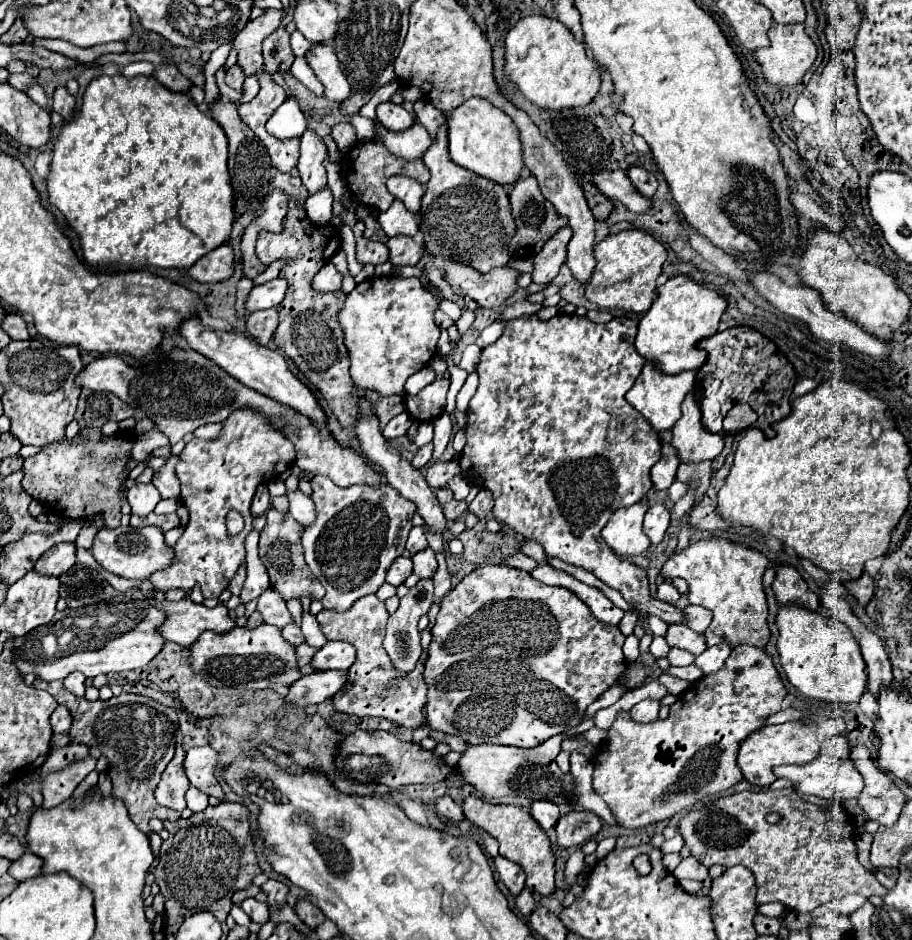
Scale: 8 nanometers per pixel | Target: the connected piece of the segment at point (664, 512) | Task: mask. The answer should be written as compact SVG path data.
M654 504L646 510L644 516L644 534L650 538L652 544L658 544L664 538L664 532L670 524L670 512L662 504Z

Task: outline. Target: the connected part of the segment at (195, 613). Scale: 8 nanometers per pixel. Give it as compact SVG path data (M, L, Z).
M188 596L182 600L162 600L156 602L158 610L164 610L168 614L168 622L160 626L160 634L164 634L166 640L172 640L180 646L190 646L200 632L214 630L214 632L228 632L234 628L234 620L228 616L226 606L214 606L206 608L204 604L192 602Z

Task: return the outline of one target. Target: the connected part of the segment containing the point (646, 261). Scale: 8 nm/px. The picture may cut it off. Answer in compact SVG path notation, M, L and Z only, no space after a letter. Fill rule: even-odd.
M624 230L612 234L594 248L596 268L586 284L584 296L598 308L618 308L624 312L642 314L656 300L656 278L666 262L666 248L644 230Z

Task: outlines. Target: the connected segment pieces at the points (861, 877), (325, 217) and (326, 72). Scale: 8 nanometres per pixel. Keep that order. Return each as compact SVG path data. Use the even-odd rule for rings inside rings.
M794 788L738 792L732 796L716 798L710 804L702 808L694 808L688 814L684 814L678 828L692 856L700 858L704 866L710 868L712 864L722 864L722 866L742 864L750 868L754 872L756 886L758 886L758 894L756 894L758 906L768 902L780 902L794 912L812 912L812 908L826 904L830 900L838 900L848 892L858 892L866 898L882 896L888 892L888 888L884 888L872 872L866 872L866 868L858 864L856 844L854 844L856 828L852 818L846 814L846 810L840 804L834 804L834 810L824 810L820 806L814 806L802 800ZM768 814L780 814L780 822L768 824L766 820Z
M328 186L324 190L309 196L305 209L308 219L314 224L326 224L332 217L332 203L334 197Z
M324 42L324 46L312 46L306 52L306 60L318 80L324 84L324 96L342 102L350 96L350 84L342 70L338 68L338 58L332 50L330 42Z

